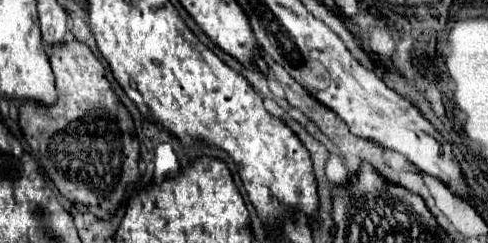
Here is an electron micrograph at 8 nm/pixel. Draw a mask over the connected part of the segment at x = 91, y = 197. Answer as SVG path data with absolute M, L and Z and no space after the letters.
M76 39L62 43L48 51L54 75L56 75L56 89L58 89L58 103L54 107L38 107L32 101L22 101L20 105L20 127L24 137L40 161L60 195L70 201L82 213L92 213L94 217L108 221L118 207L124 203L124 195L130 183L140 181L140 143L134 131L132 117L128 109L118 101L114 95L104 65L96 59L96 55Z

